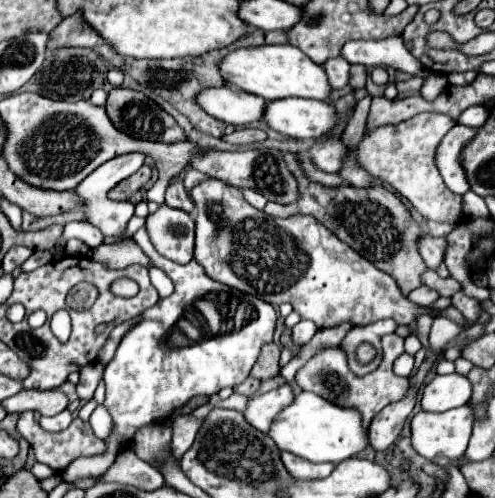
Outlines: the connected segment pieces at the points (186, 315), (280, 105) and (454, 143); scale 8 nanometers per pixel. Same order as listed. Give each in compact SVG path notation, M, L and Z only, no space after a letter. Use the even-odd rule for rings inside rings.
M145 228L134 235L135 242L149 256L155 268L161 268L173 280L173 294L161 298L155 306L141 314L141 320L121 338L113 360L105 366L105 384L107 398L105 408L113 416L115 432L111 442L107 442L107 452L93 458L77 458L71 466L61 474L65 482L71 482L81 476L99 476L105 472L121 450L121 444L129 442L139 426L149 422L157 422L159 418L167 418L175 408L183 406L195 396L211 396L225 386L237 386L253 368L259 350L263 344L273 340L275 332L275 310L271 304L263 302L257 296L245 294L241 290L233 290L225 284L211 280L195 260L181 266L157 254ZM195 302L225 302L225 330L217 334L203 312L195 306ZM173 334L195 334L195 344L185 348L175 348L169 344Z
M283 98L265 104L265 124L287 138L319 138L335 122L335 108L321 100Z
M453 126L449 130L449 134L445 134L445 138L441 140L441 144L437 148L437 154L435 154L437 168L439 168L441 178L445 180L447 188L455 194L465 194L469 190L465 170L457 158L461 154L461 150L465 148L465 144L473 140L475 134L477 134L477 128Z

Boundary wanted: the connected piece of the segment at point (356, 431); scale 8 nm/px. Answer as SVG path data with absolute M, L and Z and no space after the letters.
M313 392L297 394L293 404L289 404L285 410L281 410L281 414L277 414L267 436L273 438L277 448L283 452L291 452L311 462L331 464L339 464L359 454L369 444L367 434L361 426L361 414L357 414L357 410L339 408Z

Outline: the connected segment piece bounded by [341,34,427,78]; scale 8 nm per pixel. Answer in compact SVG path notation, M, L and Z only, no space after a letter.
M403 34L389 36L385 40L351 40L343 46L341 56L349 64L363 64L367 68L393 68L411 76L427 76L427 70L405 50Z

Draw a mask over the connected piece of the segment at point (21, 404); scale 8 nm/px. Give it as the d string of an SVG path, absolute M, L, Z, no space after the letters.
M21 390L15 396L3 400L3 408L9 413L22 413L25 410L39 412L41 416L55 416L67 408L67 396L59 390Z

